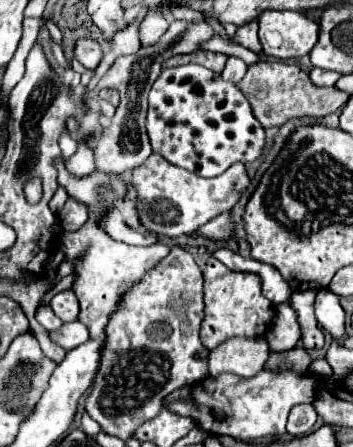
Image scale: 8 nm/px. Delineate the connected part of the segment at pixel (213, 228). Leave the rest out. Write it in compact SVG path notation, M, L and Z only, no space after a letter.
M222 213L216 219L212 219L210 223L206 223L204 227L200 227L200 231L196 231L196 233L206 235L210 239L226 239L232 235L232 229L234 229L234 225L230 221L230 215Z

